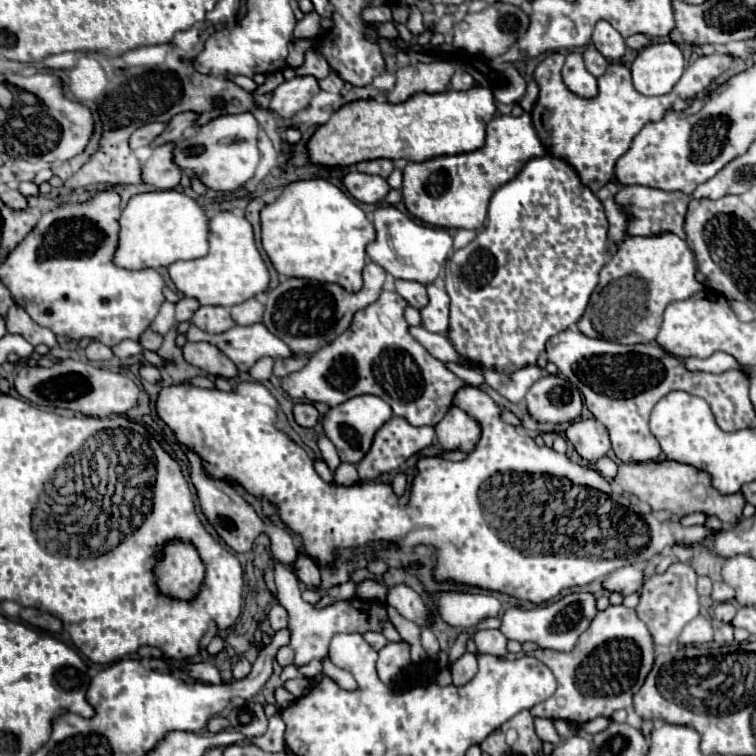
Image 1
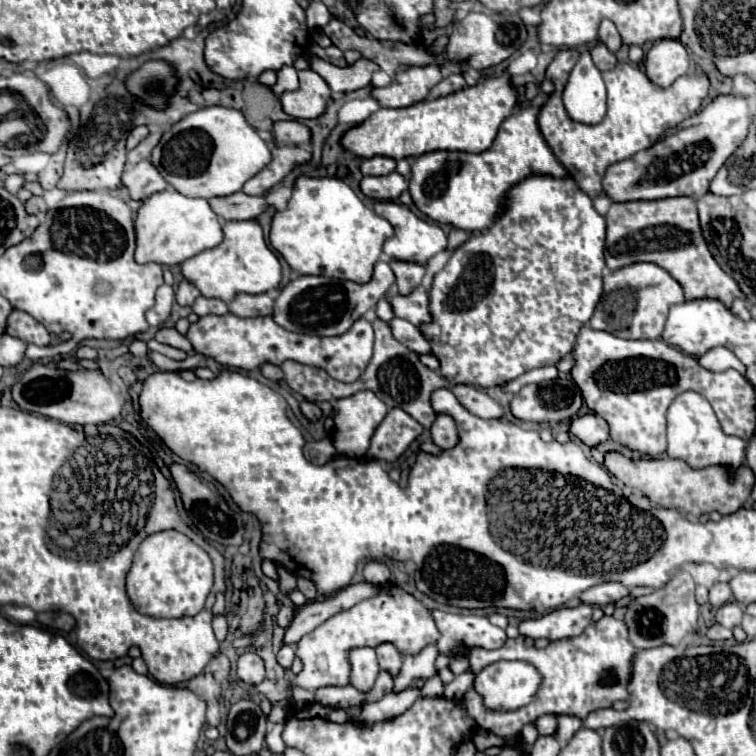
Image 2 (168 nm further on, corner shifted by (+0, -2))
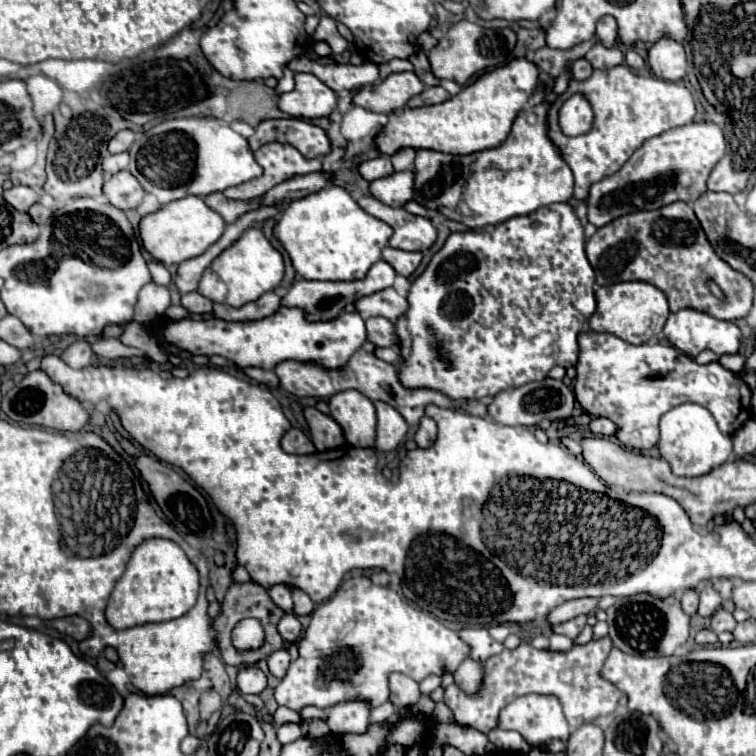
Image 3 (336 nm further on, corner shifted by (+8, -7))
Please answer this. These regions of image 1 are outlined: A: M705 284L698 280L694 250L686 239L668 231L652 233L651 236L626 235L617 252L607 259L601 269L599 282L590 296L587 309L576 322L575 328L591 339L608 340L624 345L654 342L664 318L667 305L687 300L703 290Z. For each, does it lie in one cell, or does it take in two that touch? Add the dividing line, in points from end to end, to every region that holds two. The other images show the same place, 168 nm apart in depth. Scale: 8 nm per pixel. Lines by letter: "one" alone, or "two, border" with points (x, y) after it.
A: one

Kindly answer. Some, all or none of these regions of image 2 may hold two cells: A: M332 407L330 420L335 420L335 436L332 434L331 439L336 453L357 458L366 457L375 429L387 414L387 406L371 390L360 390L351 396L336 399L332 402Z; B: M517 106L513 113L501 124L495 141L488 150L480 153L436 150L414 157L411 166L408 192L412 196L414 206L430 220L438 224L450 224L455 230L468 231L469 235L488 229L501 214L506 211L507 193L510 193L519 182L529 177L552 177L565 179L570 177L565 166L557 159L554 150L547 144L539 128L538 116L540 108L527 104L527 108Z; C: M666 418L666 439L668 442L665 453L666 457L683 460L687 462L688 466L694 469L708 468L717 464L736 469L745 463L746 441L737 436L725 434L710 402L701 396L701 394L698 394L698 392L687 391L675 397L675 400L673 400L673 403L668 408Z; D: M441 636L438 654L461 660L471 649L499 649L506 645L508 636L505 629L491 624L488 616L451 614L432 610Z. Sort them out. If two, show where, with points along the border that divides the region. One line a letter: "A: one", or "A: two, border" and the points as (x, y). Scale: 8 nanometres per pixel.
A: one
B: one
C: one
D: one

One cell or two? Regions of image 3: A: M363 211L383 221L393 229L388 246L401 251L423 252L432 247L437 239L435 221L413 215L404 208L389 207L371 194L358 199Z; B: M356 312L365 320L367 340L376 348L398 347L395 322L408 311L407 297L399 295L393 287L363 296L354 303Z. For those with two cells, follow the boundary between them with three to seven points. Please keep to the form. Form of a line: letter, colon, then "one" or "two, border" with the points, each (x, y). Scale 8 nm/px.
A: one
B: two, border (365, 320), (371, 316), (379, 315), (394, 324)

